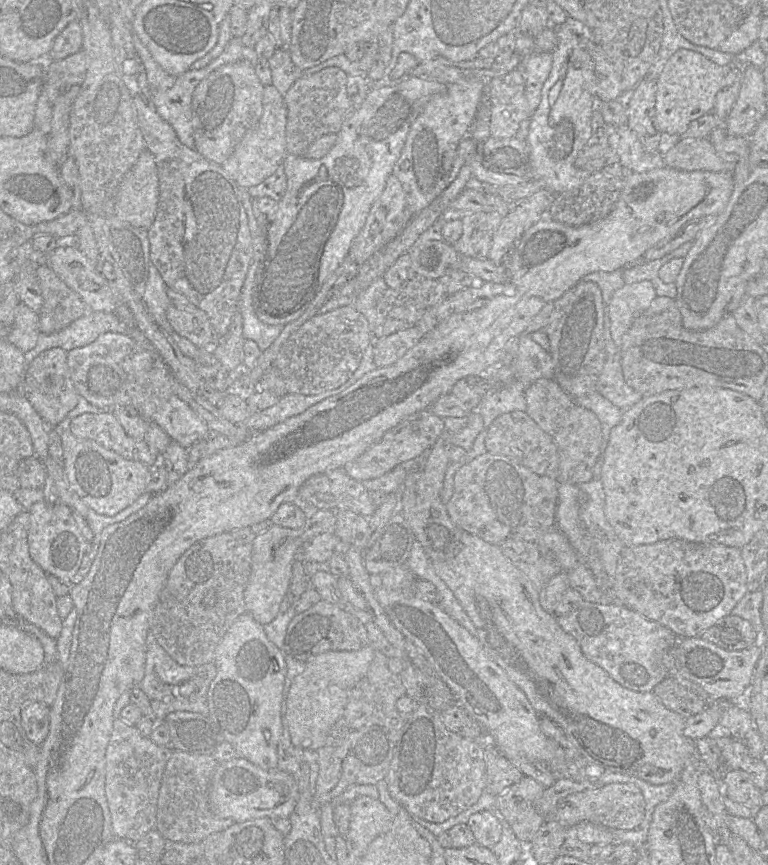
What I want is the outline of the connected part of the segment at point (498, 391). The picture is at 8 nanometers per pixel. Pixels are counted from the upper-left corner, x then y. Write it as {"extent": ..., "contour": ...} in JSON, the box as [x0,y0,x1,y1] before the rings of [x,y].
{"extent":[462,333,554,466],"contour":[[[522,333],[519,336],[519,347],[516,354],[515,361],[510,365],[498,365],[485,372],[485,379],[488,384],[494,386],[487,390],[481,403],[477,407],[476,411],[483,417],[483,429],[476,437],[472,448],[466,452],[462,461],[462,466],[476,457],[486,453],[485,440],[488,433],[488,429],[492,422],[502,414],[511,411],[525,411],[526,389],[536,380],[540,378],[553,379],[554,367],[551,355],[547,350],[533,341],[529,333]]]}

